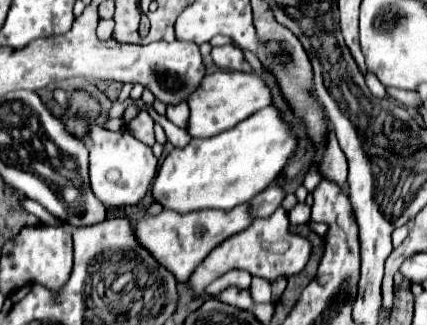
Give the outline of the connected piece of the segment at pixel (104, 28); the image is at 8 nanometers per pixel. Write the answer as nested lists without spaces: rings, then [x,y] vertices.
[[[100,19],[97,24],[97,37],[100,40],[108,40],[112,37],[114,29],[114,21],[113,19]]]

